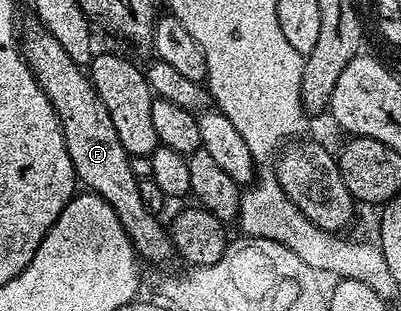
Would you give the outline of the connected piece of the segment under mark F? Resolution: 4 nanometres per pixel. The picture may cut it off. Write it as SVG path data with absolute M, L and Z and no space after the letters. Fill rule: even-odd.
M38 19L30 20L25 28L23 25L18 36L20 51L24 53L24 60L38 86L58 114L77 181L87 191L98 193L103 200L110 202L110 206L114 206L114 214L118 214L118 222L122 222L141 261L164 264L168 259L173 259L174 249L169 229L165 221L164 224L160 221L161 217L157 213L146 210L146 202L142 202L140 193L140 181L130 170L128 151L114 131L114 122L106 111L106 102L98 98L98 90L92 85L91 75L76 64L74 58L66 54L66 50L62 50L58 38L54 38L54 34L50 34L50 30L44 28Z

